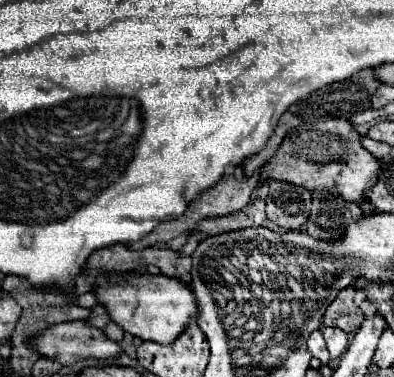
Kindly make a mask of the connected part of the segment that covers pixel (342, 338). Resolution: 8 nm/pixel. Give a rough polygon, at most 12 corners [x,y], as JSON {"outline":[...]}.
{"outline":[[322,327],[330,359],[348,349],[348,335],[338,327]]}

